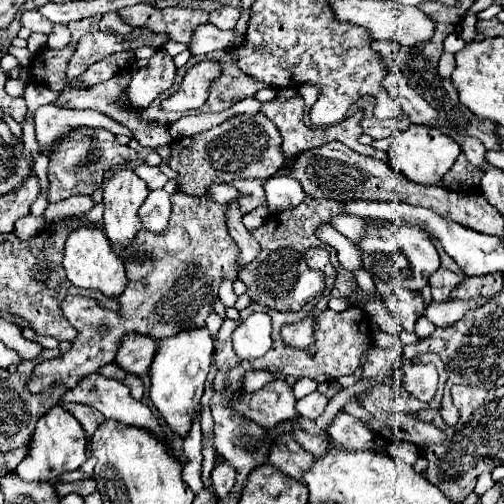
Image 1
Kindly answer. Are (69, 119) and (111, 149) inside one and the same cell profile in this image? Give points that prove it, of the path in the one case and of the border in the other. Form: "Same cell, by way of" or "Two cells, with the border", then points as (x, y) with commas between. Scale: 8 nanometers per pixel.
Two cells, with the border (58, 143), (68, 133), (71, 133), (71, 130), (78, 127), (106, 128), (116, 135)

